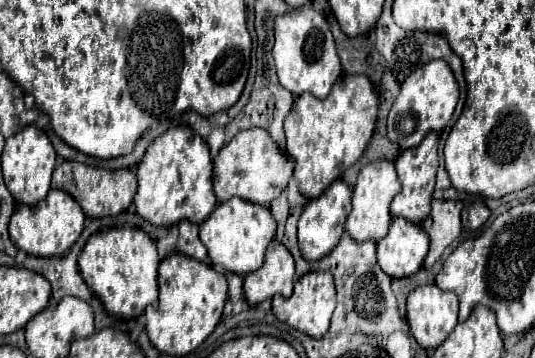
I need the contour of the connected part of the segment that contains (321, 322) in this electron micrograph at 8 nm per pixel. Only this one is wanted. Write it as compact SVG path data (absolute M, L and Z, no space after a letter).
M312 271L306 273L304 277L300 277L294 283L294 293L290 299L284 299L280 295L276 295L272 299L272 313L278 321L288 323L290 327L310 335L310 337L324 337L328 333L330 327L330 317L336 309L336 289L334 289L334 279L330 273L326 271Z

